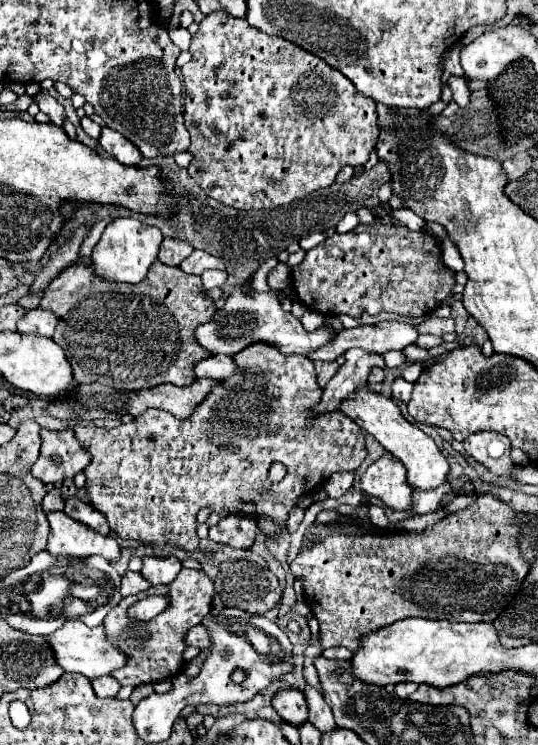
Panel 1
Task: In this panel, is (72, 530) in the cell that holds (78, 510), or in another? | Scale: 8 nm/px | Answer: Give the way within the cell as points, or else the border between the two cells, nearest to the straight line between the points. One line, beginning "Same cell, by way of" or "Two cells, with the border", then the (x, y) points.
Two cells, with the border (62, 511), (67, 516), (73, 518), (73, 520), (78, 520), (90, 526), (95, 532), (109, 535)

